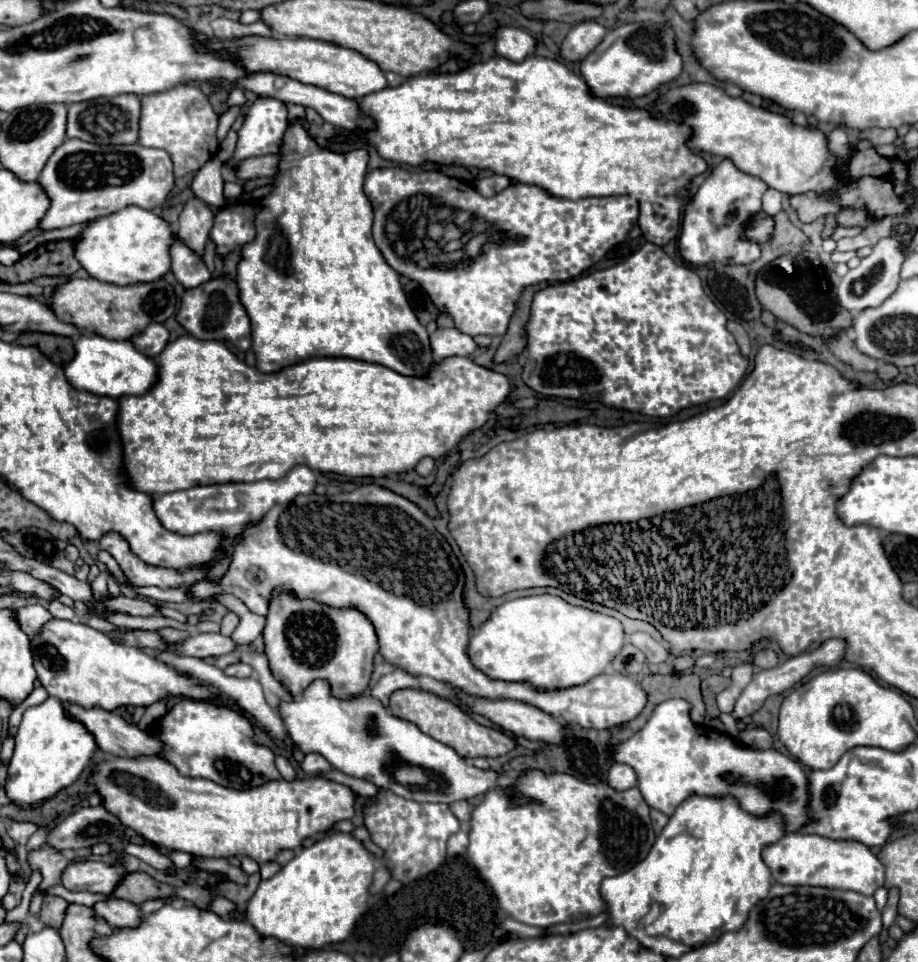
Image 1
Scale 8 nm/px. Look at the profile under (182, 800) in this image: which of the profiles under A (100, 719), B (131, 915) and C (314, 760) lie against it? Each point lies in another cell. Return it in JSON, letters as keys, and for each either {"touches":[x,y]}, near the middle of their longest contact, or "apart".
{"A":{"touches":[134,757]},"B":"apart","C":{"touches":[316,773]}}

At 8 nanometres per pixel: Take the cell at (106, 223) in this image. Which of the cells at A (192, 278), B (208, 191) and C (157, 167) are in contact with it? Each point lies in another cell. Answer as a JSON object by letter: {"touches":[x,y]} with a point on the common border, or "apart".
{"A":{"touches":[169,253]},"B":"apart","C":{"touches":[119,211]}}

